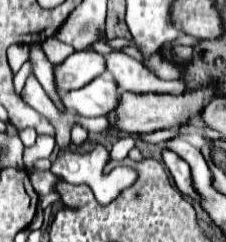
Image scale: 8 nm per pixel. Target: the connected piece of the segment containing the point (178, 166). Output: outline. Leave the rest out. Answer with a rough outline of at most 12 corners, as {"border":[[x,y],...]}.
{"border":[[163,149],[163,161],[183,195],[201,203],[189,165],[173,151]]}

